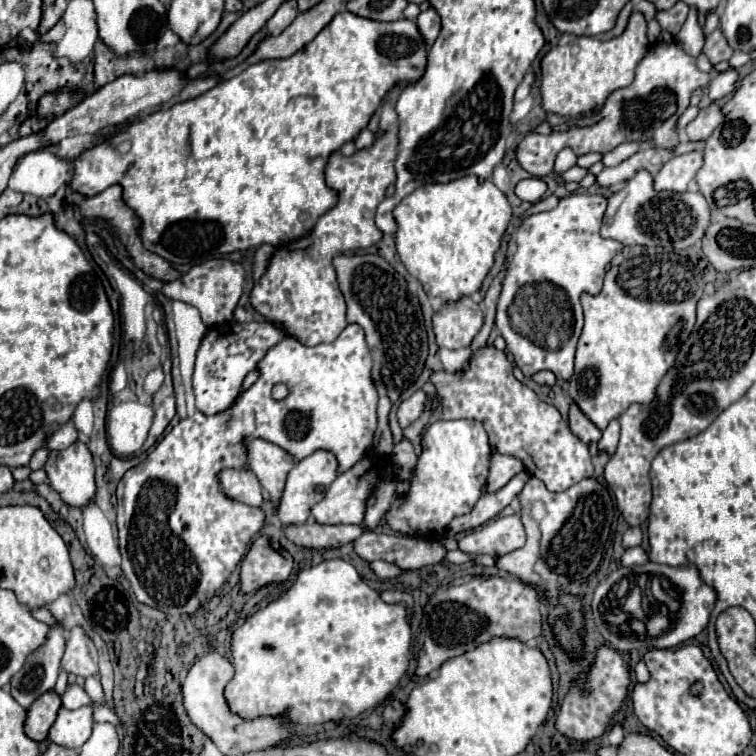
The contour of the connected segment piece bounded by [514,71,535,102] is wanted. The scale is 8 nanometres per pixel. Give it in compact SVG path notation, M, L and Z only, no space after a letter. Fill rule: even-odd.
M529 71L520 85L517 87L515 94L514 94L514 101L519 102L523 99L525 99L529 94L531 90L531 86L535 80L535 76L532 71Z

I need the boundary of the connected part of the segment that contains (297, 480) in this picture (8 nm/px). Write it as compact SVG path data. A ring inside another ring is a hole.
M316 451L310 457L302 459L294 465L294 469L288 475L288 481L286 481L284 493L282 493L280 503L278 503L278 511L276 511L276 519L282 521L284 529L290 527L290 525L306 523L312 505L322 501L322 497L328 491L330 483L336 479L336 467L338 467L338 463L332 457L332 453L328 453L328 451Z

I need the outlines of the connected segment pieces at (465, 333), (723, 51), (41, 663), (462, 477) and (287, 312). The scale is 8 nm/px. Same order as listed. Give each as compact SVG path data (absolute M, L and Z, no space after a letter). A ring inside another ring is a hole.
M470 297L446 303L432 317L438 347L460 349L468 347L482 327L482 309Z
M716 29L714 33L710 33L710 35L706 37L704 53L706 53L706 57L710 59L710 63L716 65L716 63L720 63L720 61L728 61L734 51L732 51L732 47L728 45L726 37L722 35L722 31Z
M60 623L52 625L46 637L46 643L38 647L34 653L28 655L24 667L12 677L12 697L28 709L34 699L38 699L42 693L54 689L62 655L66 649L64 639L64 627Z
M434 421L422 435L422 453L418 455L408 495L396 495L386 513L388 527L410 537L440 537L448 523L458 515L470 513L484 493L490 473L490 457L492 447L480 421Z
M394 85L382 101L380 137L374 141L372 147L358 149L350 157L342 155L340 151L334 151L330 155L328 165L326 165L326 185L338 193L338 203L318 219L316 227L308 235L276 247L266 273L254 285L250 293L249 301L253 308L260 315L264 315L270 323L280 327L288 337L298 339L302 345L320 345L320 343L334 341L346 327L346 303L344 303L342 291L338 289L336 269L332 265L332 259L338 253L338 249L366 249L366 247L376 245L382 237L382 233L374 225L374 213L376 213L376 207L380 205L380 201L384 201L388 185L392 185L396 181L394 163L398 157L400 137L398 137L398 113L394 109L394 101L400 95L400 89L402 89L400 85Z

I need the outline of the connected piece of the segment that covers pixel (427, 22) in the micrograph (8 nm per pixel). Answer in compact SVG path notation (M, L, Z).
M430 7L418 15L416 25L424 37L424 43L430 47L434 43L434 39L438 37L438 31L440 31L440 15Z

